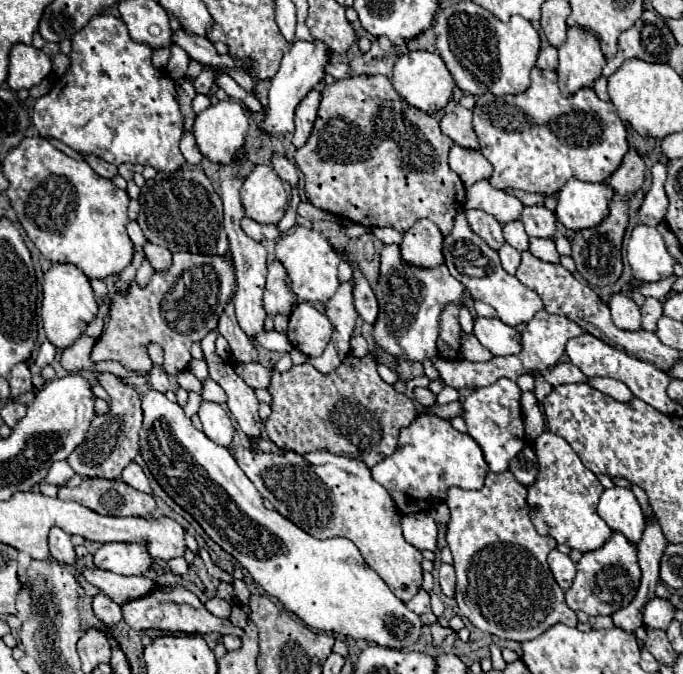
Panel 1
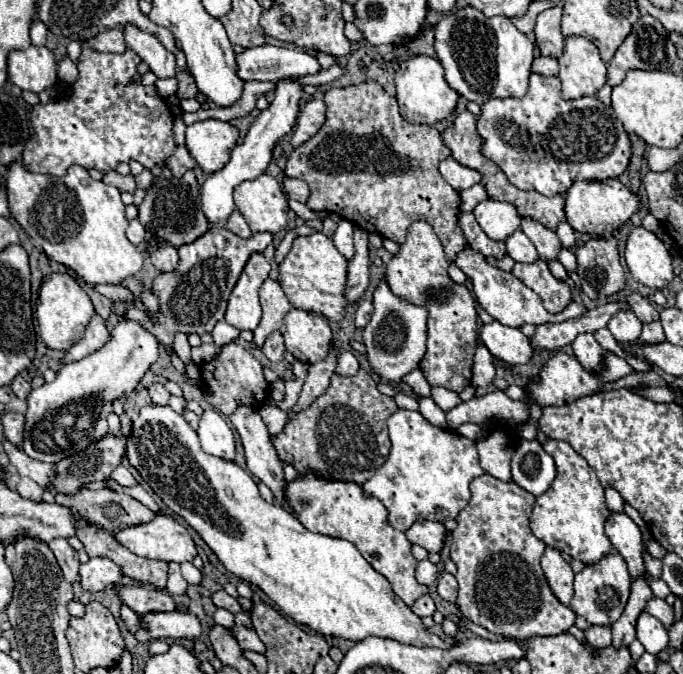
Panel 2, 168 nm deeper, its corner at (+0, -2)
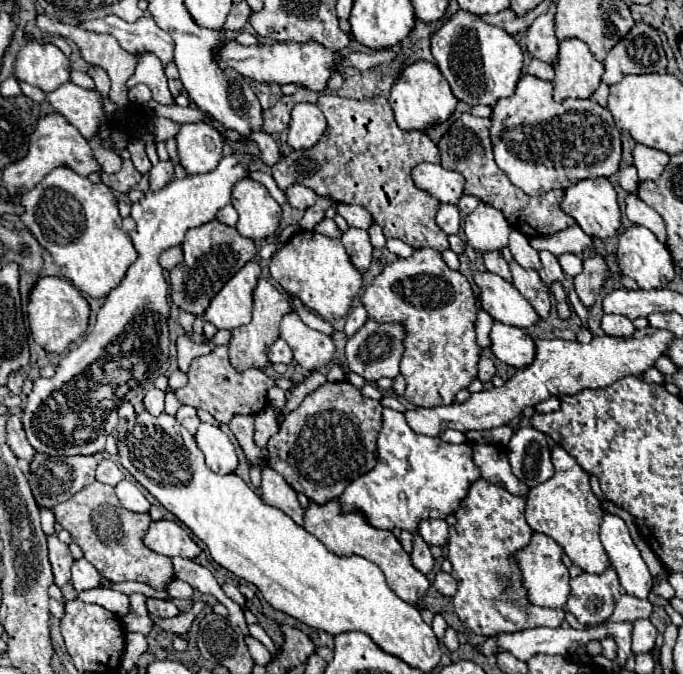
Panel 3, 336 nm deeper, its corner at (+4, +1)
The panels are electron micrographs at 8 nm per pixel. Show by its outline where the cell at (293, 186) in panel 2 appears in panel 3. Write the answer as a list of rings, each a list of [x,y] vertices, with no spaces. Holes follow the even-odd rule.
[[[290,185],[286,189],[286,195],[288,195],[288,203],[294,209],[300,209],[300,211],[312,207],[316,203],[316,199],[318,199],[318,195],[312,189],[304,187],[304,185]]]

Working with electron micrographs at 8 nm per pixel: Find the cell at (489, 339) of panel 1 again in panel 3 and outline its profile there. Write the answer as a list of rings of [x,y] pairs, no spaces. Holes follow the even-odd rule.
[[[498,321],[490,331],[490,349],[502,363],[512,365],[516,369],[530,365],[534,357],[532,337],[520,327],[504,325]]]

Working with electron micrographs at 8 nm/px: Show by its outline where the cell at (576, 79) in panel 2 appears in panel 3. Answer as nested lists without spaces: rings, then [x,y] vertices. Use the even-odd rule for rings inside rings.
[[[580,39],[560,41],[560,53],[554,63],[554,99],[588,99],[600,85],[604,65],[596,61],[588,45]]]

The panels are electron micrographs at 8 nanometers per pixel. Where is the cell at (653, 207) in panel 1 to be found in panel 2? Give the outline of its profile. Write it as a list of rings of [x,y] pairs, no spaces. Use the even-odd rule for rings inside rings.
[[[604,180],[604,182],[576,182],[566,190],[566,222],[576,232],[586,232],[590,236],[604,238],[618,230],[624,222],[630,220],[634,212],[638,212],[640,204],[634,192],[630,192],[620,180]]]

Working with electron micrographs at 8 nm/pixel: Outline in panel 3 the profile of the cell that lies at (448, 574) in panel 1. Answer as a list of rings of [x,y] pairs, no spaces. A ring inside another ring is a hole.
[[[438,571],[436,573],[436,579],[434,579],[434,587],[438,593],[446,595],[446,597],[452,597],[456,593],[456,579],[450,575],[450,573],[444,573],[444,571]]]

